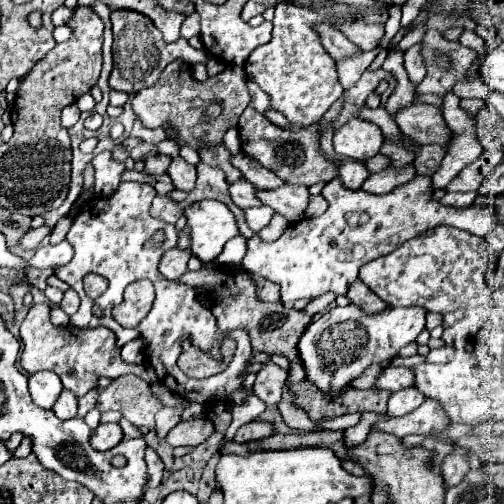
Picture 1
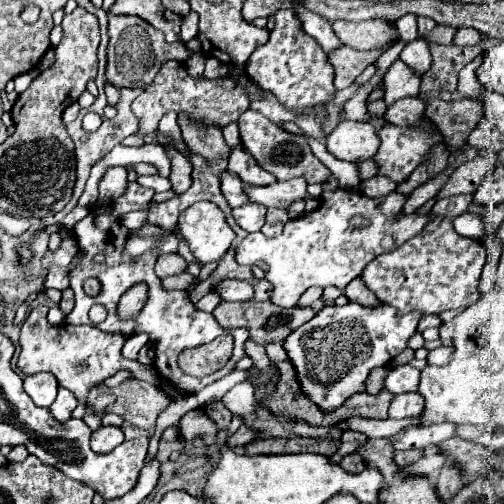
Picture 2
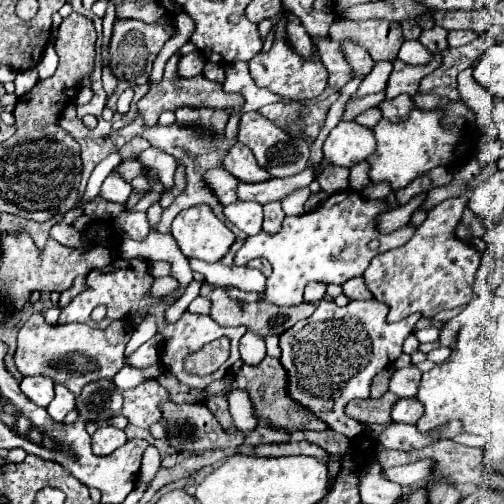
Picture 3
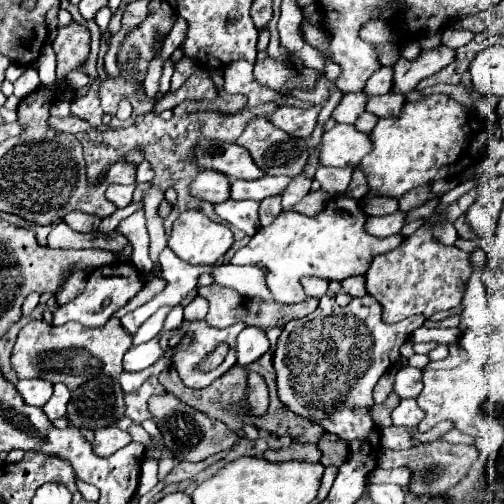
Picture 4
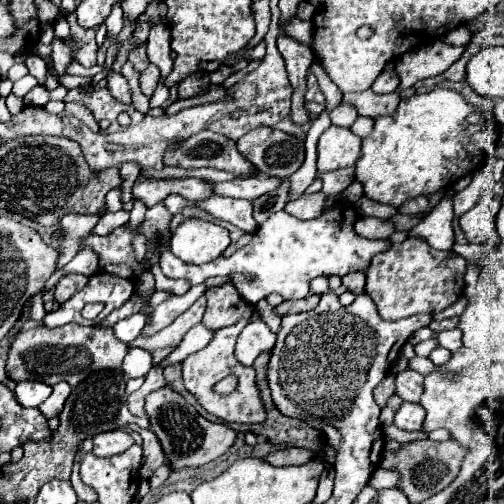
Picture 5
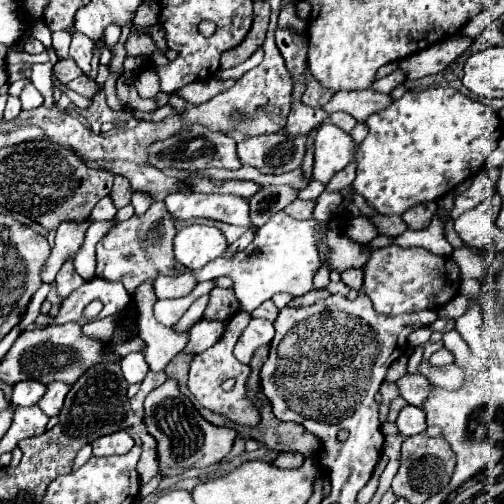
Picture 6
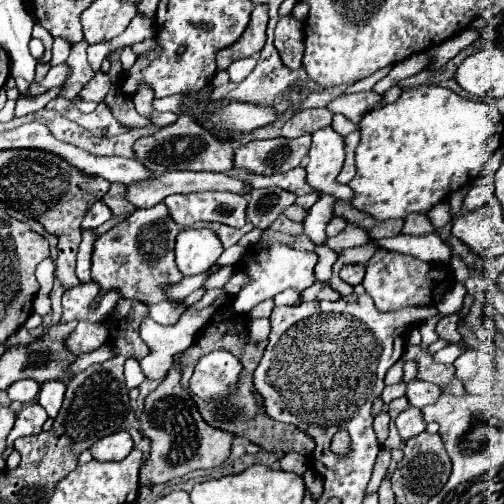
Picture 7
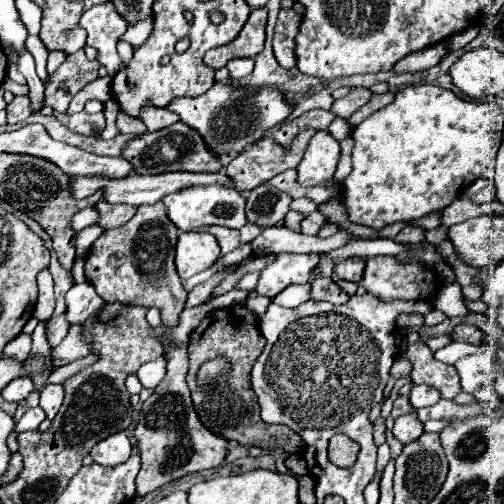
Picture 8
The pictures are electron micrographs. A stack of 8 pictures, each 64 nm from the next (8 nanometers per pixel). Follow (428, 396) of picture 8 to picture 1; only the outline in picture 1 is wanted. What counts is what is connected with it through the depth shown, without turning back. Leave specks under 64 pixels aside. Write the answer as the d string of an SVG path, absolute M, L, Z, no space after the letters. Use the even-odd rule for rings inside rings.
M388 366L376 378L376 388L386 388L386 390L392 390L392 392L408 388L408 386L414 386L414 376L412 376L412 370L404 368L404 366L398 366L398 368Z

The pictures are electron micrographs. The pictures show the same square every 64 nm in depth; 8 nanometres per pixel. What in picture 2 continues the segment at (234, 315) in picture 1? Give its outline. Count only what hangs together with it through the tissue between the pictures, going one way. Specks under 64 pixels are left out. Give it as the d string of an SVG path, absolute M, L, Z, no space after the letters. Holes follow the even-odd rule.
M182 272L182 274L176 274L176 276L168 276L162 280L164 282L164 288L188 288L192 282L196 282L196 276L192 276L190 272ZM246 300L246 302L222 302L214 312L216 322L228 330L228 328L248 328L252 342L260 344L260 346L268 346L268 344L284 344L284 340L288 338L288 332L292 332L292 328L298 328L300 324L306 324L316 312L312 308L280 308L272 302L254 302L254 300Z

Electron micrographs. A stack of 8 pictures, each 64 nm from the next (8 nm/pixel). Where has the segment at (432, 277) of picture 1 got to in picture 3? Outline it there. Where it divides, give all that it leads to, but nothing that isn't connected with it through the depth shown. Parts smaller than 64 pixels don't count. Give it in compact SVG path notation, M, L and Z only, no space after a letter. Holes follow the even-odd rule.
M468 196L440 202L428 212L416 234L400 248L378 254L364 272L365 284L378 302L390 306L388 320L402 320L414 312L428 318L440 310L466 306L472 300L472 286L482 262L482 254L472 244L464 244L454 236L454 226L468 206Z

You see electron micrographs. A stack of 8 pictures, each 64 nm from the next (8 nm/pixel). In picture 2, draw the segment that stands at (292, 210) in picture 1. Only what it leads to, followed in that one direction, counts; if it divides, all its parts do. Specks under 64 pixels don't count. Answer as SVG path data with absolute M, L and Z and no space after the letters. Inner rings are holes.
M294 178L288 182L274 182L270 186L246 186L246 194L252 202L264 204L268 208L284 208L304 198L304 178Z

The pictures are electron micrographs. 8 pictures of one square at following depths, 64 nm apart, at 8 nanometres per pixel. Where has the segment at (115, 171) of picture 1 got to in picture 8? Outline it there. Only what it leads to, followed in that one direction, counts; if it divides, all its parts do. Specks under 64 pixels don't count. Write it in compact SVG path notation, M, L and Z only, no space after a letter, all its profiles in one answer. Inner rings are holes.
M84 208L78 216L74 216L72 218L72 222L74 222L74 230L84 230L84 228L88 228L88 226L94 226L94 224L98 224L98 220L100 220L100 212L98 212L98 208Z

